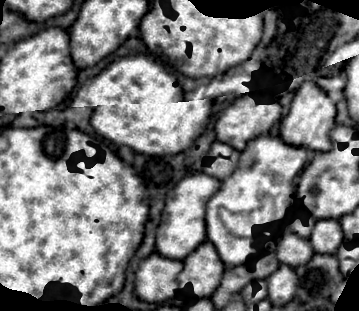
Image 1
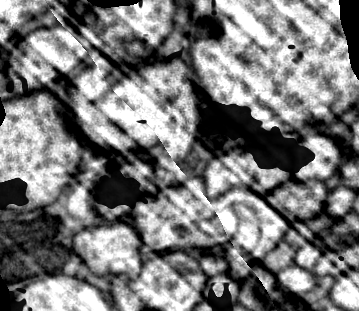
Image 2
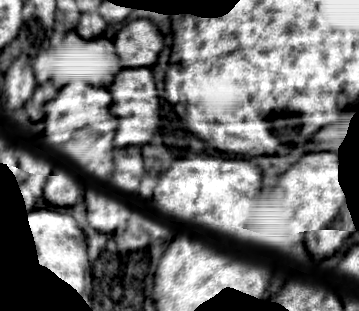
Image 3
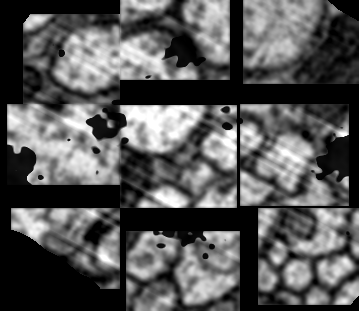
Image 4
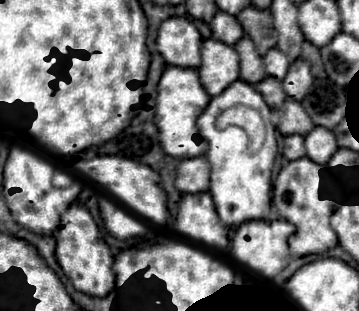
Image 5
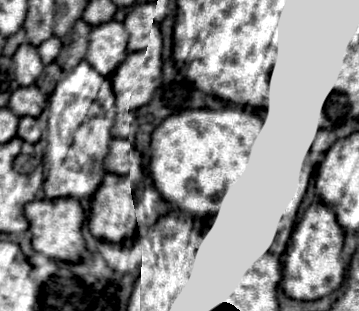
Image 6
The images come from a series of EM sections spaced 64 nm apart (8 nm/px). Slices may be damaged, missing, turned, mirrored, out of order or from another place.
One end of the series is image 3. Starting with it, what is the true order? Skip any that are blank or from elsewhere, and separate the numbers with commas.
3, 4, 6, 1, 2, 5

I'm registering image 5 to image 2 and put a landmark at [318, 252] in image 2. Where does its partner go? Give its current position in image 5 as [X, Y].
[274, 50]

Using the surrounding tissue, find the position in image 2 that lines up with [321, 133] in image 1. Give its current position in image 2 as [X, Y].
[125, 264]

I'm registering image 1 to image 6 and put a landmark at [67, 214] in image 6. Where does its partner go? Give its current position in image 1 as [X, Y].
[293, 131]

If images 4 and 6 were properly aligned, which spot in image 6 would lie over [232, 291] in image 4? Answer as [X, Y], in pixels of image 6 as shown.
[50, 99]

